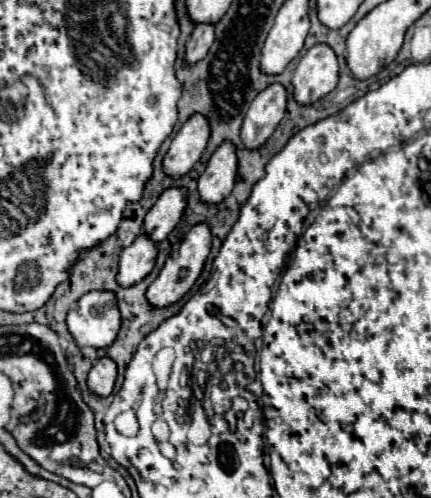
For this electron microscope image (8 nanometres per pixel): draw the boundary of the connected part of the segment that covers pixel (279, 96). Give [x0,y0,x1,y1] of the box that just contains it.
[240,82,286,148]

